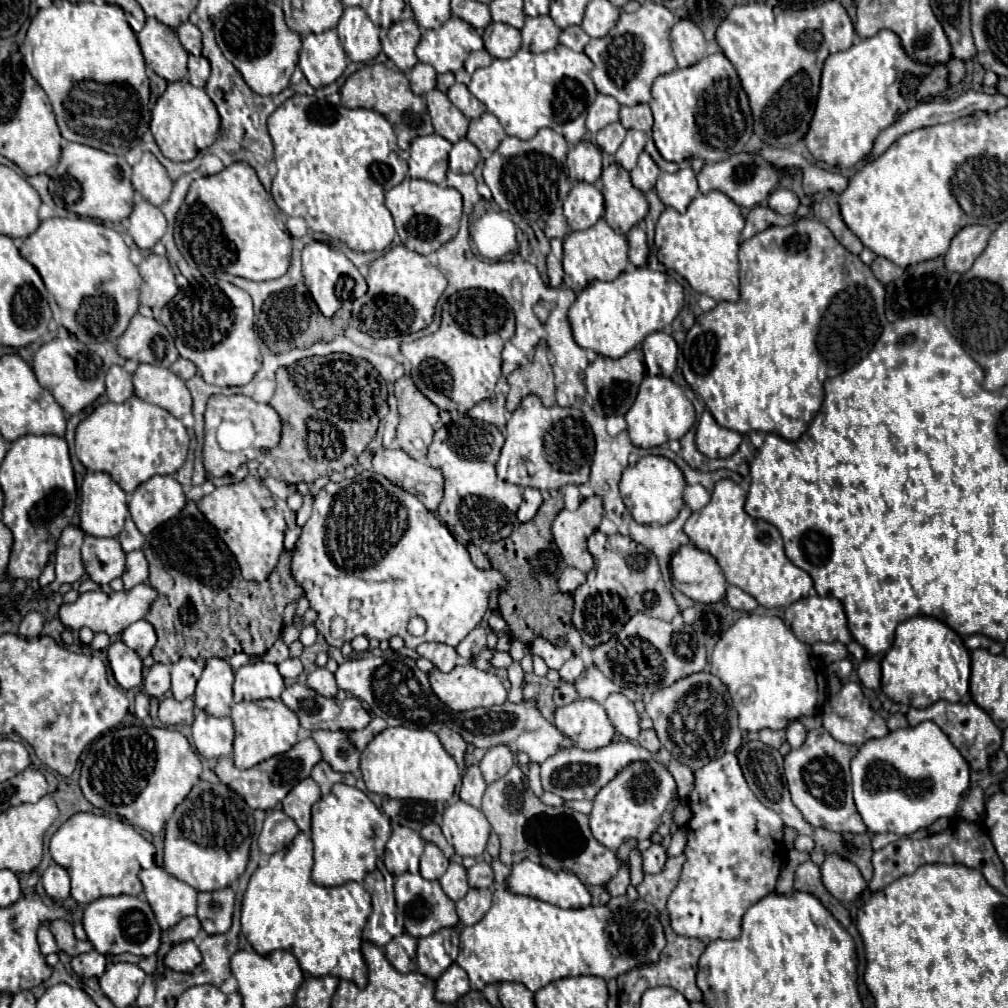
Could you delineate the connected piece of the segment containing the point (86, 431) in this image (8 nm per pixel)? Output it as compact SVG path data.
M137 396L121 404L97 406L75 430L75 454L83 466L93 472L107 472L129 494L155 474L177 472L187 458L187 450L189 434L183 422Z

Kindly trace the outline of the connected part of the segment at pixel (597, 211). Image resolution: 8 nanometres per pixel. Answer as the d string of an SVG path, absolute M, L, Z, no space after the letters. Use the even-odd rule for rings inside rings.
M575 182L563 210L571 230L587 230L603 216L603 194L595 184Z

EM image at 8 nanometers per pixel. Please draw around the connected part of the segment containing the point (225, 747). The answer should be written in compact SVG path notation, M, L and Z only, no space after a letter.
M195 710L193 744L203 758L231 756L233 752L233 722L229 716L215 718L203 710Z

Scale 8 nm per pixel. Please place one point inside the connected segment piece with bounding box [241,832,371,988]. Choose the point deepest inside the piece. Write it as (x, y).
(283, 909)

